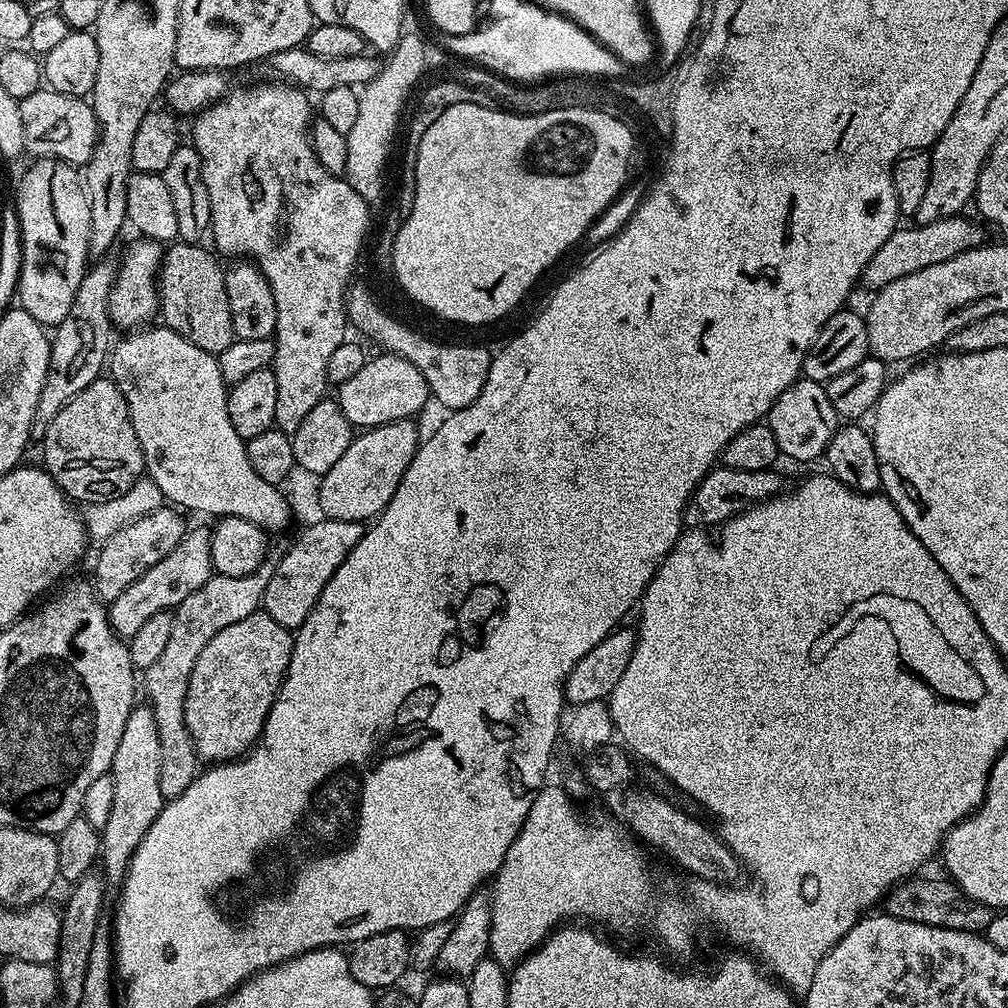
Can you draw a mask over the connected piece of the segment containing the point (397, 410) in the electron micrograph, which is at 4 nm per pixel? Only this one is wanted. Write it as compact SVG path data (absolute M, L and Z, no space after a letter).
M379 354L373 358L365 359L362 370L354 374L354 378L349 378L347 382L342 382L338 386L338 394L334 399L339 404L342 414L357 429L367 430L377 428L383 424L392 424L396 420L406 420L415 417L415 412L420 412L424 408L424 403L429 403L430 393L426 378L406 358L391 354Z

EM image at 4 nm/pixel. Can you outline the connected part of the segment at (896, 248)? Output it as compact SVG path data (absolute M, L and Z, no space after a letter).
M961 214L942 218L938 222L916 224L911 226L912 228L897 227L896 231L890 234L890 238L886 238L886 242L882 242L882 246L878 246L878 250L874 250L874 258L870 258L870 262L866 262L862 284L872 288L871 290L879 290L890 286L890 282L895 282L898 278L906 278L906 274L914 274L914 270L926 270L926 266L938 266L938 262L946 262L966 250L981 247L985 243L984 232L974 221L967 220L966 217L967 215Z

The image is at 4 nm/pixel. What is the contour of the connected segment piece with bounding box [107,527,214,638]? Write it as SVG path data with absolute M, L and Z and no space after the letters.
M189 527L178 546L174 546L174 550L170 550L162 562L154 562L154 566L150 566L150 570L146 570L138 582L126 586L118 598L110 601L107 605L108 621L116 635L121 638L136 636L146 618L154 618L154 614L159 612L175 610L182 601L190 598L194 590L198 590L198 586L205 584L214 574L210 558L211 541L212 533L207 527Z

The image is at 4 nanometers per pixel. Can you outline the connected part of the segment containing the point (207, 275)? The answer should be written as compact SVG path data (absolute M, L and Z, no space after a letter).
M176 242L169 247L172 248L169 252L167 249L167 251L163 253L160 262L160 271L158 273L158 312L161 317L164 315L163 323L167 328L174 330L182 338L194 342L194 346L198 346L202 350L206 350L213 354L219 354L222 350L226 350L226 346L230 346L234 339L232 335L232 319L230 318L230 298L226 298L226 282L224 281L224 268L222 264L219 264L219 262L215 260L217 257L213 255L211 251L208 253L206 249L200 247L204 246L196 242Z

